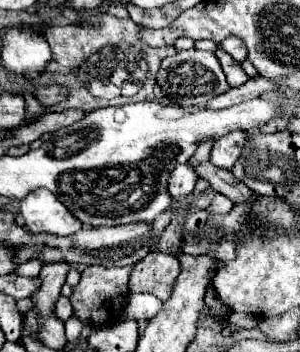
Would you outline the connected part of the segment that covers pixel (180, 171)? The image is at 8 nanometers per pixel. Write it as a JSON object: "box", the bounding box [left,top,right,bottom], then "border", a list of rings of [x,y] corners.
{"box":[168,164,198,198],"border":[[[180,164],[170,172],[170,182],[168,182],[168,190],[172,198],[184,198],[194,190],[194,184],[198,180],[198,174],[188,166],[188,164]]]}

